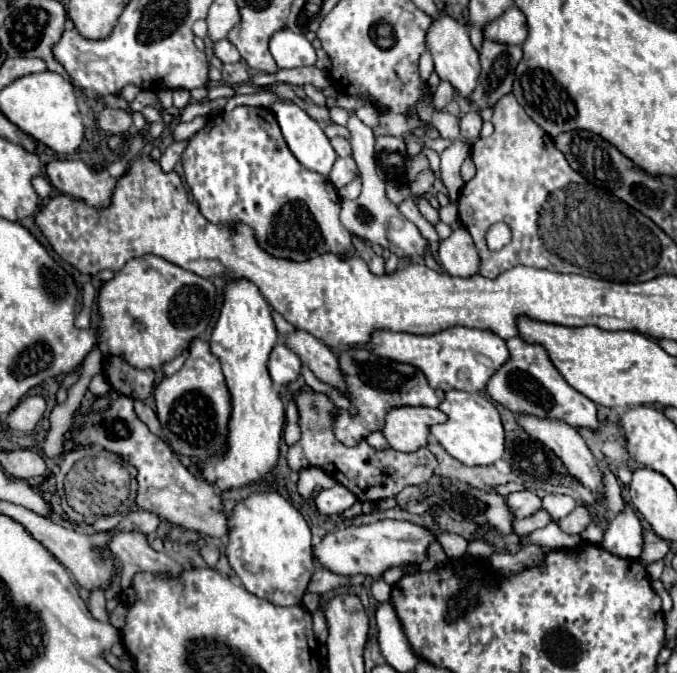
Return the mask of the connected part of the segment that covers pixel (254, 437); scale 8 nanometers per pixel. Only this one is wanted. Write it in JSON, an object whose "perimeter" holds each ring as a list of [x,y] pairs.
{"perimeter":[[[246,278],[226,280],[224,304],[212,330],[210,352],[220,360],[228,390],[232,394],[228,452],[222,458],[204,462],[202,466],[204,480],[218,486],[220,490],[240,488],[248,482],[256,482],[272,472],[278,462],[278,444],[284,428],[284,404],[278,392],[272,388],[266,368],[276,340],[278,334],[270,314],[270,304],[260,294],[256,284]]]}

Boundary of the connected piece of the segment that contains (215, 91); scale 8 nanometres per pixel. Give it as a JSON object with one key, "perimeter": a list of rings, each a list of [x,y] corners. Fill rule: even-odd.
{"perimeter":[[[212,86],[212,88],[208,90],[208,100],[210,100],[210,102],[214,102],[214,100],[218,100],[218,98],[222,98],[222,96],[232,98],[232,96],[234,96],[234,90],[232,90],[230,86]]]}

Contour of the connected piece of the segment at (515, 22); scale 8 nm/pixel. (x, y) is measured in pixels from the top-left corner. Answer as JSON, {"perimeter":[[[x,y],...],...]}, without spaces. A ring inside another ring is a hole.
{"perimeter":[[[512,6],[500,18],[484,26],[484,38],[498,44],[522,44],[526,40],[528,28],[524,14]]]}

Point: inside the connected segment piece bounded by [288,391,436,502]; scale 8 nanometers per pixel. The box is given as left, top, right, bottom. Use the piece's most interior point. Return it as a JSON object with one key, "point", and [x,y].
{"point":[369,474]}

